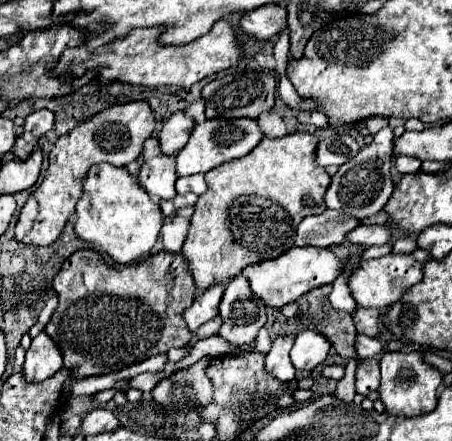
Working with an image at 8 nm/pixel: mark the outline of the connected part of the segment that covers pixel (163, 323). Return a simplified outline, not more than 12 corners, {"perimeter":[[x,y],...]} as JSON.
{"perimeter":[[81,249],[45,333],[71,379],[185,347],[181,253],[113,269]]}

